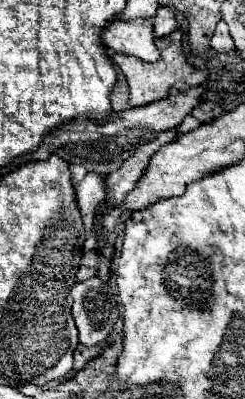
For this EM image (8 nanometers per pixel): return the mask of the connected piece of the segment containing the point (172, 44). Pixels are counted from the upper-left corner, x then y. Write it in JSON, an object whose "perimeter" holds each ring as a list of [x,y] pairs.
{"perimeter":[[[175,30],[169,36],[156,38],[155,44],[160,50],[160,59],[156,63],[145,62],[145,60],[139,60],[129,54],[121,54],[121,52],[113,54],[113,62],[123,70],[127,78],[127,84],[131,90],[131,100],[129,100],[131,106],[147,106],[151,102],[167,98],[169,94],[167,88],[177,88],[179,92],[187,92],[189,88],[203,84],[207,78],[205,72],[199,72],[187,64],[187,58],[181,50],[181,30]]]}

